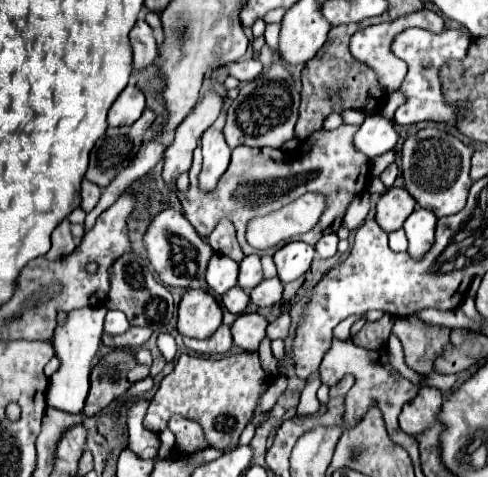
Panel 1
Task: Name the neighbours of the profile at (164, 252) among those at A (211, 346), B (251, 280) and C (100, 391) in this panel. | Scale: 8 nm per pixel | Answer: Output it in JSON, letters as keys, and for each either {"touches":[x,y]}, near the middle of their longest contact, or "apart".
{"A":"apart","B":"apart","C":"apart"}

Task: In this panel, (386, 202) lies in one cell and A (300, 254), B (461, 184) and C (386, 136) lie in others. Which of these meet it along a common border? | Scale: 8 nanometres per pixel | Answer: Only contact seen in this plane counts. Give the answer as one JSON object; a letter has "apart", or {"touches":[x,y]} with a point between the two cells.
{"A":"apart","B":{"touches":[411,195]},"C":"apart"}

